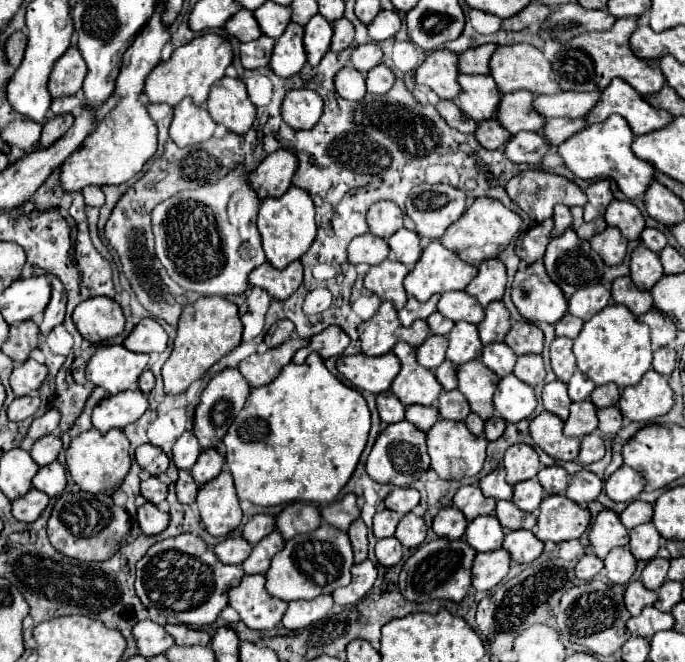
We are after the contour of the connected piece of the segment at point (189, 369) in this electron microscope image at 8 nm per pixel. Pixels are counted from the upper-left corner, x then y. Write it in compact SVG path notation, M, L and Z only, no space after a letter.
M222 296L198 298L188 304L178 322L178 334L174 340L174 350L162 366L162 380L166 394L182 394L188 386L200 380L216 362L220 362L228 352L232 352L242 342L242 324L236 304Z

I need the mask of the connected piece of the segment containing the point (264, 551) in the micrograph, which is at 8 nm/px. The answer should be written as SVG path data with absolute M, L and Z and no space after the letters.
M272 532L270 536L262 538L262 540L254 546L250 558L246 558L246 562L242 564L244 572L246 572L246 574L266 574L268 568L270 568L272 556L274 556L276 552L280 552L282 548L284 548L284 538L280 536L280 532Z

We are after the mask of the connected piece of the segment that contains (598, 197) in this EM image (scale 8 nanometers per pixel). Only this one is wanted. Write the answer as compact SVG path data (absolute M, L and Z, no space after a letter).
M598 180L598 182L590 184L586 190L586 196L588 196L588 204L584 206L584 220L586 222L590 222L598 216L604 216L608 204L614 200L608 180Z

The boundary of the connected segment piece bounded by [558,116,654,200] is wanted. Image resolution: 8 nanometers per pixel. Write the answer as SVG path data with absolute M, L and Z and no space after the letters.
M610 116L606 118L606 122L602 124L590 124L586 128L582 128L580 132L576 132L574 136L570 136L568 140L564 140L558 146L558 154L562 156L564 164L572 170L574 176L578 178L612 178L616 180L618 188L632 200L644 194L644 190L648 188L652 176L654 176L654 168L652 164L640 160L634 152L632 152L632 140L634 134L630 132L626 120L622 120L622 116Z

